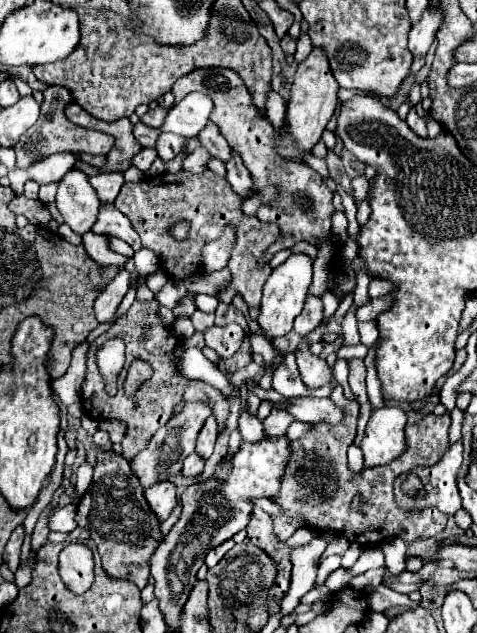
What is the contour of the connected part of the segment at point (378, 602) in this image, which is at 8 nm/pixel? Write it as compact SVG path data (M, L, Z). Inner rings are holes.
M382 584L369 591L368 596L371 612L385 612L394 606L407 606L414 610L419 606L419 603L412 601L408 595L397 593Z

